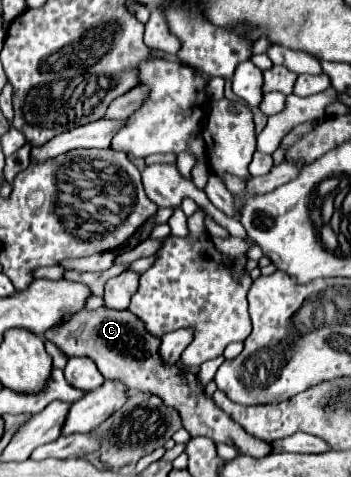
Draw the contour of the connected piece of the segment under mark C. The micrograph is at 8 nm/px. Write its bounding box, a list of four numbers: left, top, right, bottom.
[45,310,269,458]

